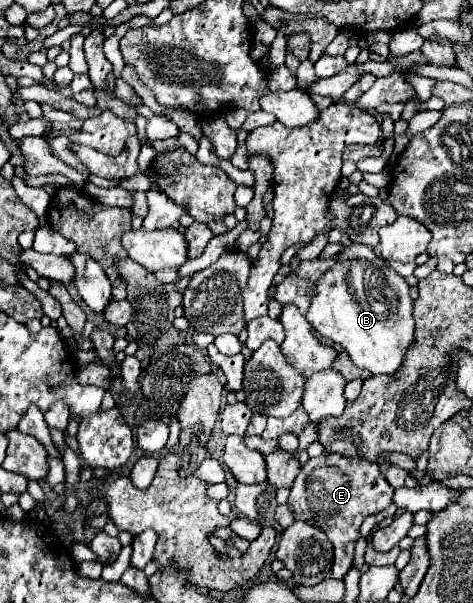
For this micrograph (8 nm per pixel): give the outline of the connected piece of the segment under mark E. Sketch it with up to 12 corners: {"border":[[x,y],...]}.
{"border":[[324,452],[288,506],[334,544],[332,578],[352,568],[360,524],[394,488],[364,458]]}

